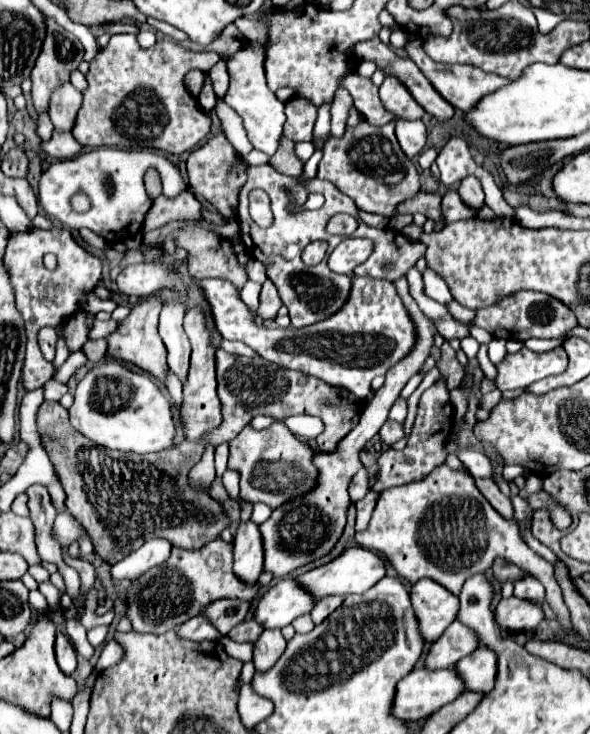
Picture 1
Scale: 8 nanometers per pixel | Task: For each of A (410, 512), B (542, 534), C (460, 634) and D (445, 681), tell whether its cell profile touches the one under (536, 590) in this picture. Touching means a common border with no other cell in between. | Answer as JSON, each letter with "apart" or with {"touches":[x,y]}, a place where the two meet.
{"A":{"touches":[540,581]},"B":"apart","C":"apart","D":"apart"}

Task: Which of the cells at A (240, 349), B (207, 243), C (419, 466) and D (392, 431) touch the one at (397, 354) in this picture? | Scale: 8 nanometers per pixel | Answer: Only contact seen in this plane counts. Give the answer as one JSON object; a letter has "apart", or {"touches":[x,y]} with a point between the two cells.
{"A":{"touches":[244,343]},"B":{"touches":[223,278]},"C":"apart","D":"apart"}

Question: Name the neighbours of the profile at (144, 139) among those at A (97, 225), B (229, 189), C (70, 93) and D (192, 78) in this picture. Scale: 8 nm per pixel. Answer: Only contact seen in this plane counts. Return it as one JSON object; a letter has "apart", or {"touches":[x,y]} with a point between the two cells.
{"A":{"touches":[145,147]},"B":{"touches":[196,146]},"C":{"touches":[78,112]},"D":{"touches":[185,77]}}

